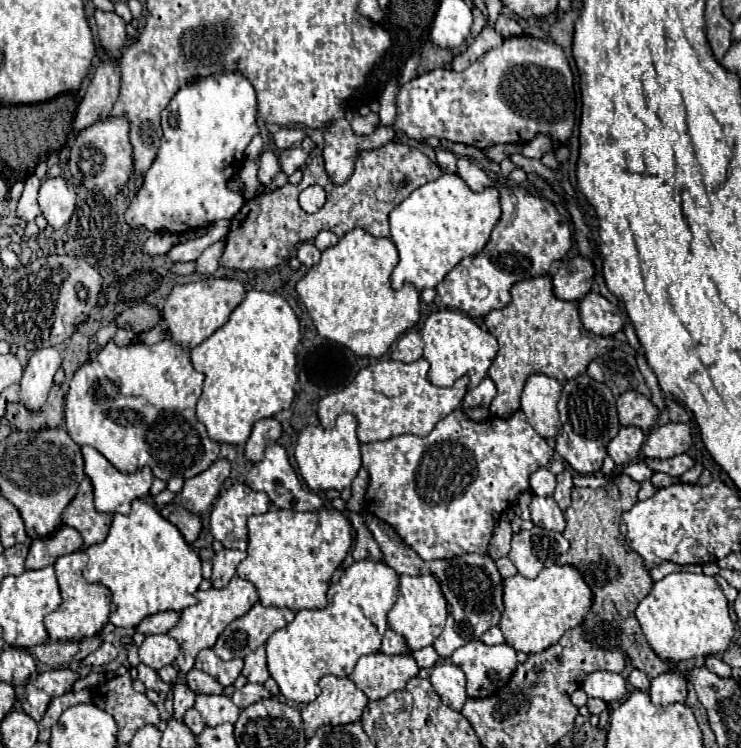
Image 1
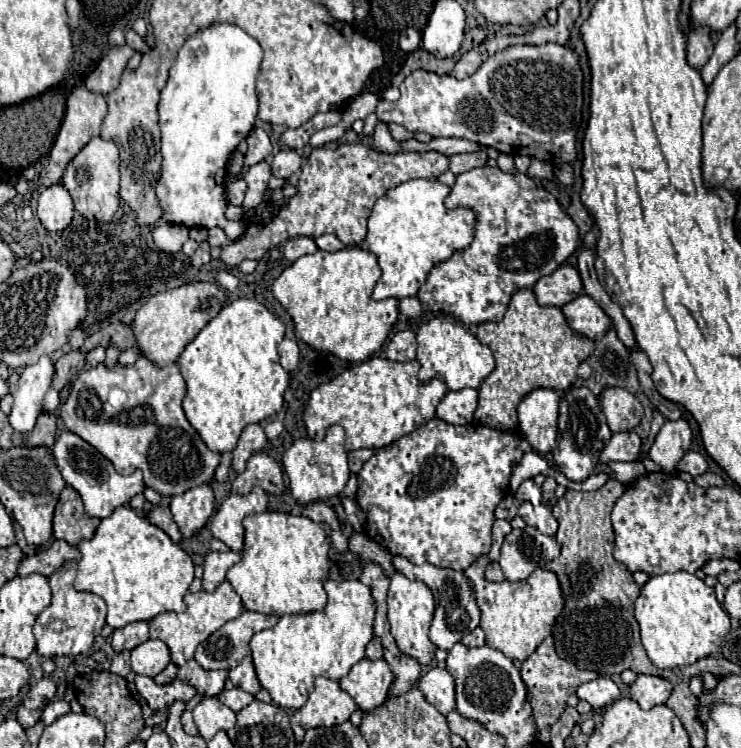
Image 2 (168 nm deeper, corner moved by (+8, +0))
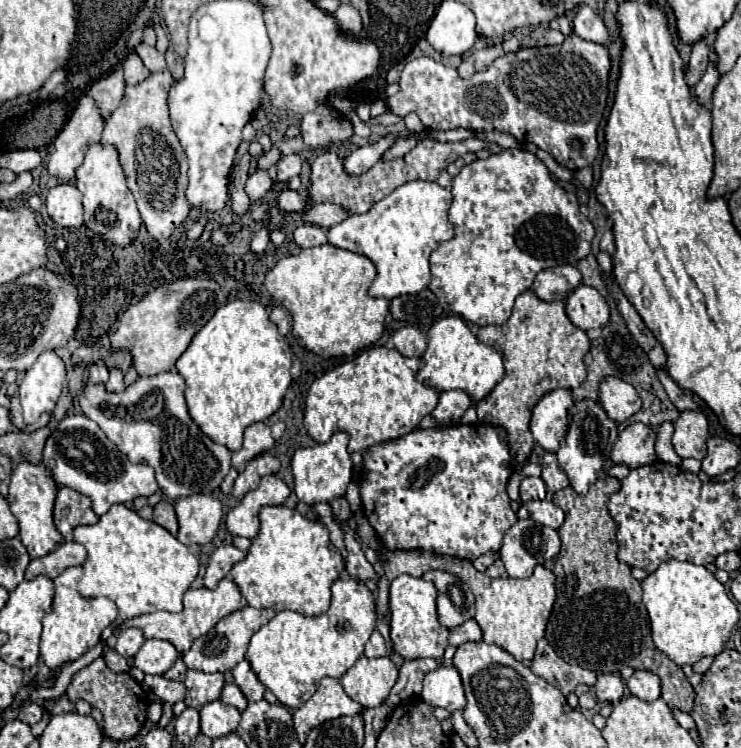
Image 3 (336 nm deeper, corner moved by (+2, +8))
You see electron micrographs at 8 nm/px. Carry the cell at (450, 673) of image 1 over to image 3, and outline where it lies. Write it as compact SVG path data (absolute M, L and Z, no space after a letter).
M438 667L424 677L422 699L434 707L444 707L450 713L466 707L466 697L462 689L460 675L454 667Z

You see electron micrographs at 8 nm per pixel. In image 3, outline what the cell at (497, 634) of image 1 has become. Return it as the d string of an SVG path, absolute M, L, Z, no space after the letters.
M470 619L464 625L460 625L458 629L452 629L448 641L450 641L450 645L460 645L466 641L480 641L480 639L482 639L482 629L474 619Z

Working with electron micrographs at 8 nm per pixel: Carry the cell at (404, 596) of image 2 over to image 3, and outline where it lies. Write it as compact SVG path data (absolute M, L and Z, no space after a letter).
M398 575L390 583L390 617L392 645L402 659L440 659L444 655L444 649L448 647L448 629L442 627L436 619L436 589L432 581L424 581L422 577Z

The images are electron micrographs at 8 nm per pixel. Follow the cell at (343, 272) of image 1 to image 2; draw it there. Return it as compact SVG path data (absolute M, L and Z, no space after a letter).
M348 247L336 253L316 251L312 255L304 255L294 261L288 269L280 273L278 279L272 283L272 293L280 301L280 305L288 311L294 321L294 333L300 341L310 345L316 351L328 351L344 361L366 361L372 353L380 351L384 345L392 325L398 319L398 301L384 299L374 301L372 289L380 277L380 267L376 257L360 247Z

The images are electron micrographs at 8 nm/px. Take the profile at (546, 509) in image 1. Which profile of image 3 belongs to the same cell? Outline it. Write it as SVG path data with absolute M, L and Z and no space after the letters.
M534 499L534 501L524 503L524 507L528 509L530 517L536 523L542 523L542 525L552 527L552 529L560 529L562 523L564 523L564 511L560 507L556 507L552 501Z

